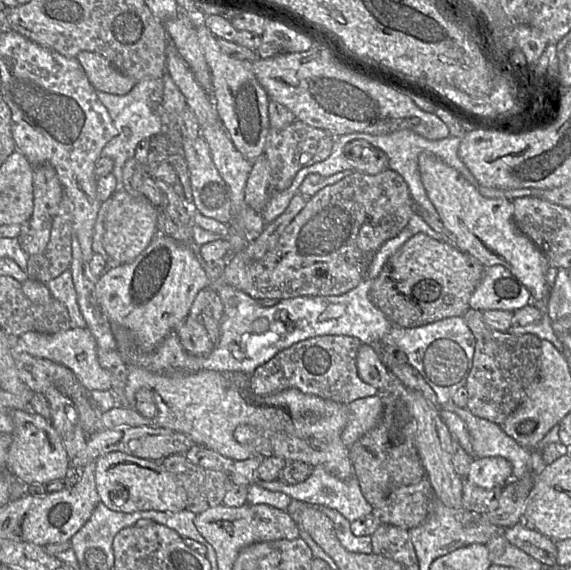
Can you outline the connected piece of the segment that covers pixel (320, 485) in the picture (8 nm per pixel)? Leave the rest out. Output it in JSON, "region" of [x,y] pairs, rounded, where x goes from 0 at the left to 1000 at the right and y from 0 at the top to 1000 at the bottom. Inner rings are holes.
{"region":[[[566,818],[548,819],[541,837],[520,849],[504,849],[489,842],[452,842],[450,847],[464,858],[494,863],[515,877],[587,893],[613,916],[651,900],[653,895],[650,884],[634,868],[629,846],[620,833],[606,842],[595,842],[576,832]]]}

